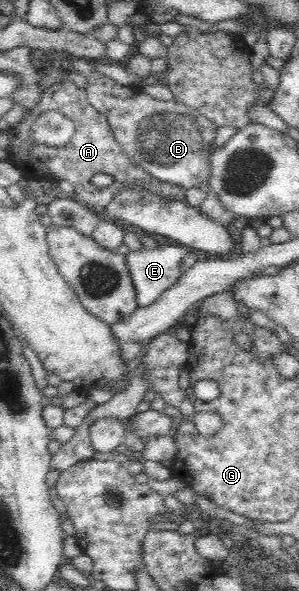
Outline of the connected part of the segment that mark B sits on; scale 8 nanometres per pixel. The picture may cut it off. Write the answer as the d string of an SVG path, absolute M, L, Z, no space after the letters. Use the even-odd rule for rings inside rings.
M85 59L73 60L70 69L85 76L88 101L107 117L112 135L127 156L160 182L177 184L185 190L200 186L210 172L210 147L218 128L214 122L175 100L157 100L135 87L120 85L91 68Z

